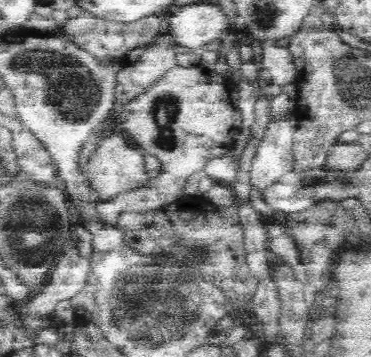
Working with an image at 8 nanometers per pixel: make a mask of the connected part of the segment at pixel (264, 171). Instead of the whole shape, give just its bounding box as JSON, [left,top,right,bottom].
[250,120,297,193]

